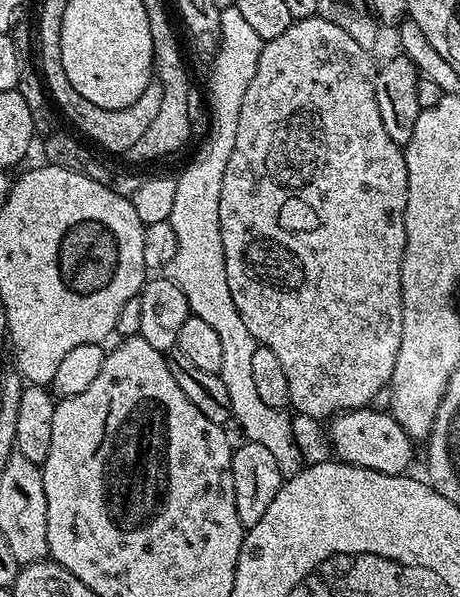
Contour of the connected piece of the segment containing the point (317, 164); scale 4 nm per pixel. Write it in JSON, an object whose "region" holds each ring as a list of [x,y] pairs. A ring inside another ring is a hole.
{"region":[[[316,16],[316,17],[314,17],[314,18],[300,18],[300,19],[298,19],[298,20],[295,20],[295,21],[292,21],[292,23],[291,23],[291,26],[290,26],[290,27],[289,27],[289,28],[285,28],[285,32],[281,32],[281,36],[277,36],[277,37],[276,37],[276,38],[274,38],[274,39],[273,39],[273,40],[269,40],[269,41],[268,41],[268,42],[264,42],[264,44],[263,44],[263,51],[262,51],[262,52],[261,52],[261,56],[260,56],[260,57],[259,57],[259,59],[258,59],[258,60],[257,60],[257,72],[253,72],[253,80],[249,80],[249,88],[245,88],[245,100],[241,100],[241,120],[237,120],[237,140],[233,140],[233,156],[229,156],[229,165],[228,165],[228,166],[227,166],[227,167],[225,167],[225,180],[221,180],[221,208],[220,208],[220,209],[219,209],[219,227],[220,227],[220,228],[221,228],[221,248],[222,248],[222,249],[223,249],[223,251],[224,251],[224,252],[225,252],[225,276],[226,276],[226,277],[227,277],[227,279],[228,279],[228,280],[229,280],[229,292],[230,292],[230,293],[231,293],[231,295],[232,295],[232,296],[233,296],[233,304],[237,304],[237,312],[238,312],[238,313],[239,313],[239,315],[240,315],[240,316],[241,316],[241,320],[242,320],[242,321],[243,321],[243,323],[244,323],[244,324],[245,324],[245,328],[249,328],[249,332],[253,332],[253,336],[254,336],[254,337],[255,337],[255,341],[256,341],[256,343],[258,343],[258,345],[260,345],[260,346],[264,346],[264,347],[265,347],[265,348],[269,348],[269,352],[273,352],[273,356],[277,356],[277,360],[278,360],[278,362],[279,362],[279,363],[281,363],[281,369],[282,369],[282,370],[284,370],[284,372],[285,372],[285,376],[286,376],[286,377],[287,377],[287,379],[289,379],[289,396],[290,396],[290,397],[291,397],[291,406],[292,406],[292,407],[294,407],[294,409],[295,409],[295,410],[296,410],[296,411],[298,411],[298,413],[301,413],[301,414],[304,414],[304,415],[305,415],[305,416],[309,416],[309,417],[310,417],[310,418],[317,418],[317,419],[320,419],[320,420],[330,420],[330,419],[332,419],[332,418],[334,418],[334,417],[335,417],[335,415],[337,415],[337,414],[342,414],[342,413],[343,413],[343,411],[345,411],[345,410],[362,410],[362,409],[364,409],[364,408],[367,408],[367,407],[370,407],[370,406],[371,406],[371,405],[372,405],[372,403],[374,403],[374,402],[371,402],[371,401],[373,401],[373,400],[374,400],[374,398],[375,398],[375,397],[377,397],[377,396],[378,396],[378,394],[379,394],[379,393],[381,393],[381,392],[382,392],[382,390],[383,390],[383,393],[384,393],[384,391],[386,391],[386,390],[387,390],[387,389],[388,389],[388,386],[389,386],[389,383],[390,383],[390,381],[391,381],[391,377],[392,377],[392,376],[393,376],[393,368],[394,368],[394,367],[395,367],[395,365],[396,365],[396,364],[397,364],[397,352],[398,352],[398,351],[399,351],[399,349],[400,349],[400,348],[401,348],[401,332],[402,332],[402,331],[403,331],[403,285],[402,285],[402,284],[401,284],[401,266],[402,266],[402,265],[403,265],[403,257],[404,257],[404,256],[405,256],[405,244],[406,244],[406,243],[407,243],[407,237],[406,237],[406,236],[405,236],[405,204],[406,204],[406,203],[407,203],[407,156],[406,156],[406,153],[405,153],[405,150],[404,150],[404,147],[401,147],[401,146],[398,146],[398,145],[397,145],[397,144],[396,144],[396,142],[394,142],[394,141],[393,141],[393,140],[389,140],[389,132],[385,132],[385,123],[384,123],[384,122],[382,122],[382,121],[381,121],[381,111],[380,111],[380,110],[379,110],[379,109],[378,109],[378,108],[377,108],[377,92],[376,92],[376,91],[375,91],[375,75],[376,75],[376,73],[377,73],[377,62],[374,62],[374,60],[373,60],[373,59],[371,59],[371,54],[372,54],[372,51],[371,51],[371,50],[370,50],[370,49],[367,49],[367,48],[365,48],[365,47],[362,47],[362,46],[361,46],[361,44],[359,44],[359,43],[357,43],[357,42],[356,42],[356,41],[355,41],[355,40],[353,40],[353,37],[352,37],[352,36],[349,36],[349,32],[347,32],[347,31],[346,31],[346,30],[345,30],[345,29],[343,29],[343,28],[341,28],[341,27],[339,27],[339,26],[338,26],[338,25],[337,25],[337,24],[336,24],[336,23],[335,23],[335,22],[333,22],[333,21],[332,21],[332,19],[330,19],[330,18],[323,18],[323,17],[320,17],[320,16]]]}

